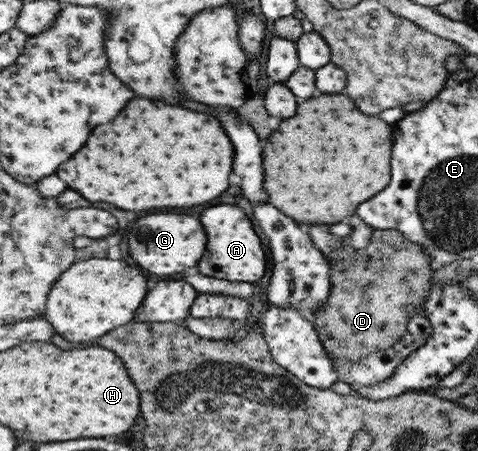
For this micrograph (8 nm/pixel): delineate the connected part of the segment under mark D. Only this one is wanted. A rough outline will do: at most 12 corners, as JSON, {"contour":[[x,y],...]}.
{"contour":[[375,230],[331,265],[310,316],[332,357],[359,362],[408,331],[432,257]]}

